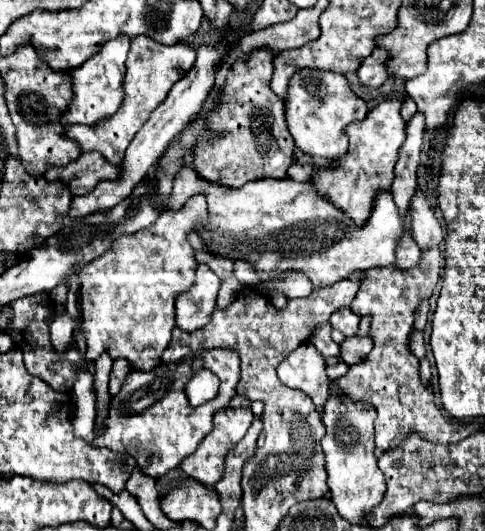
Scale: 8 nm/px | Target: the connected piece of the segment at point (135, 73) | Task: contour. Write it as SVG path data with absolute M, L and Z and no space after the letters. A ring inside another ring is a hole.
M135 36L131 42L129 58L127 58L127 72L125 72L125 104L121 104L119 112L109 116L109 120L101 120L101 124L89 126L79 126L73 124L73 128L65 128L65 138L73 140L79 144L83 152L97 150L109 160L109 164L121 164L125 148L133 140L133 136L141 130L141 124L149 118L153 108L165 100L167 92L171 86L181 78L179 68L191 70L195 64L195 50L187 44L173 44L173 46L163 46L153 42L149 36Z

